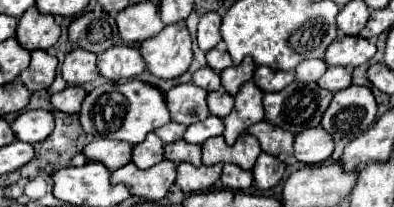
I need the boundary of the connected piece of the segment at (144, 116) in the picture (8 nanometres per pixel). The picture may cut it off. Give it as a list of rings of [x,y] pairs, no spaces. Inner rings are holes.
[[[130,79],[124,83],[104,83],[90,91],[80,109],[82,129],[90,135],[102,135],[108,139],[128,141],[130,145],[138,145],[146,139],[146,135],[170,121],[170,113],[164,101],[164,95],[150,83]]]

